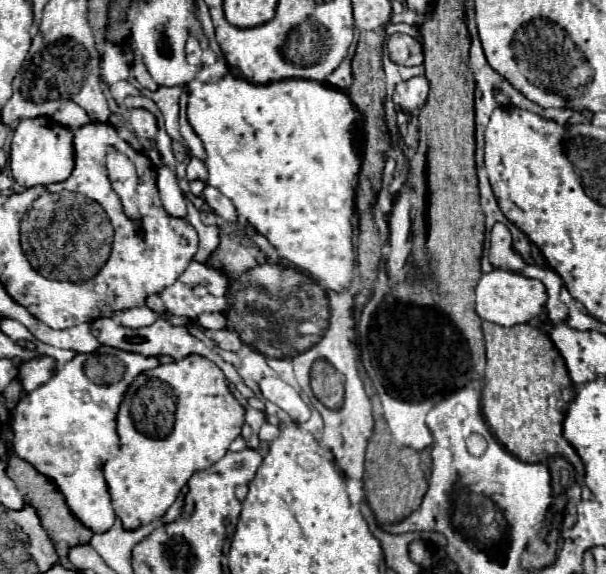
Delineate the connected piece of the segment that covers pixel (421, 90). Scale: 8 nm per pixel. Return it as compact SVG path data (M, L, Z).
M423 76L417 78L409 78L409 80L401 80L393 86L391 92L391 102L397 104L403 112L411 114L415 112L421 104L425 104L427 100L427 92L429 92L429 84Z

